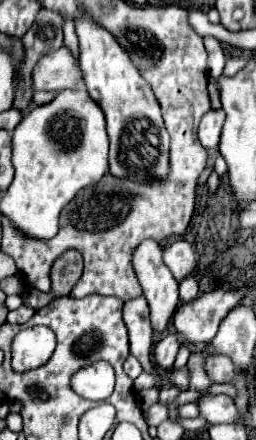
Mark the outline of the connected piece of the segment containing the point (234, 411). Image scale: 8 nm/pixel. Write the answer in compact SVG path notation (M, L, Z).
M219 394L219 396L205 396L199 402L201 416L207 418L209 424L233 424L239 420L239 408L235 408L233 398Z

